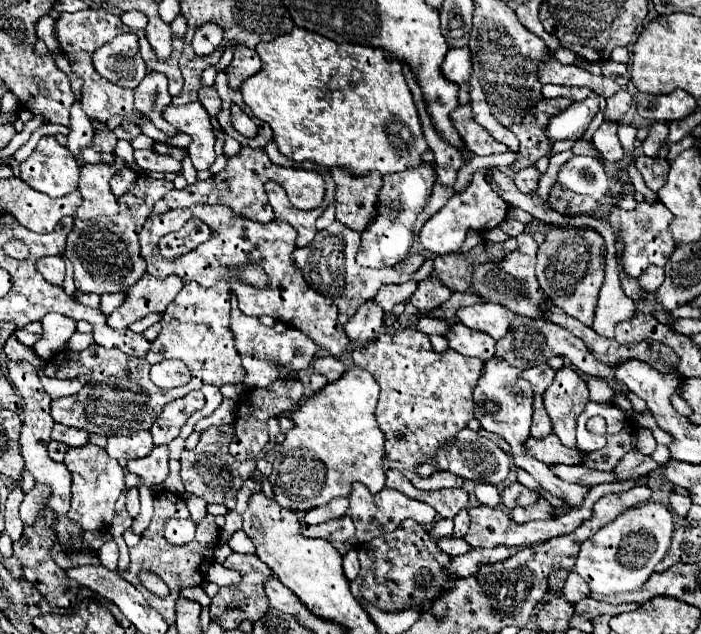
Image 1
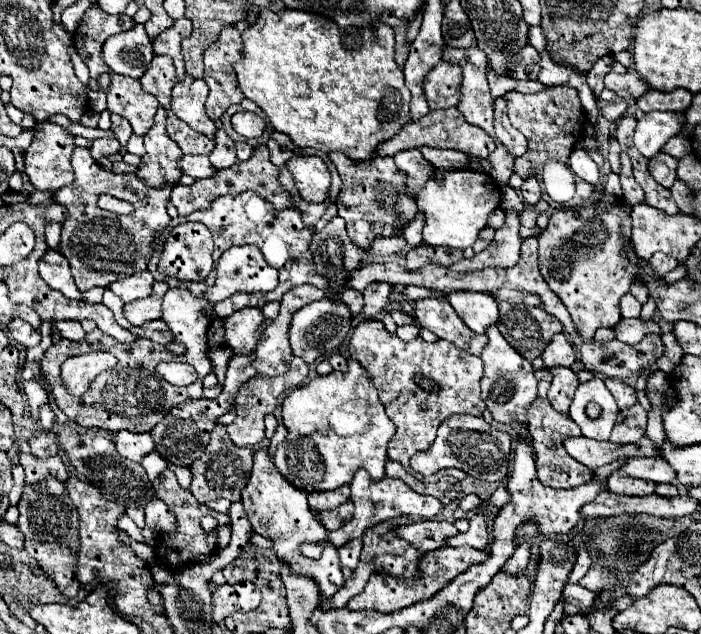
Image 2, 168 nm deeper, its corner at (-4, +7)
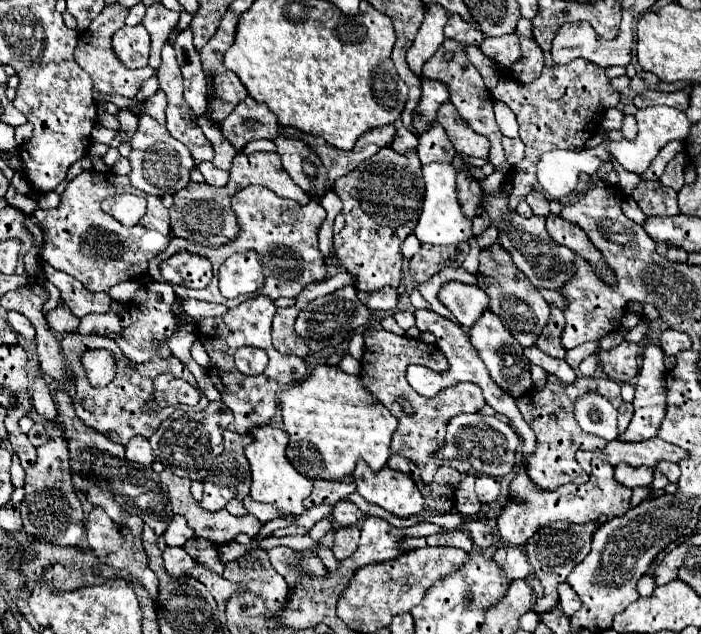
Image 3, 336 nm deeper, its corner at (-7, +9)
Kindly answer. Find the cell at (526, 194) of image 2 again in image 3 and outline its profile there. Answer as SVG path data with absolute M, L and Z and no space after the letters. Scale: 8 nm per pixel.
M529 192L525 200L531 206L535 216L547 216L549 214L549 200L541 192Z

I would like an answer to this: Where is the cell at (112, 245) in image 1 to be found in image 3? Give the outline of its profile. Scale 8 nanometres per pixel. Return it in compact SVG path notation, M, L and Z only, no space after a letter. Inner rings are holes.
M91 170L79 174L61 194L61 204L57 208L37 208L33 216L39 220L45 232L45 246L41 250L43 262L77 278L89 292L107 292L119 282L143 278L147 274L149 260L161 254L171 240L169 210L163 206L161 198L135 190L127 176L117 176L113 172ZM125 192L139 194L147 200L147 212L133 228L121 226L99 206L103 198Z

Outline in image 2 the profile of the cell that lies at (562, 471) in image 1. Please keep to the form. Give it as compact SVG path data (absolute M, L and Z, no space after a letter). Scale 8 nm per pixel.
M640 458L640 460L628 460L620 468L624 474L634 476L634 478L644 478L652 480L656 484L660 482L674 482L676 472L666 460L656 460L656 458Z

